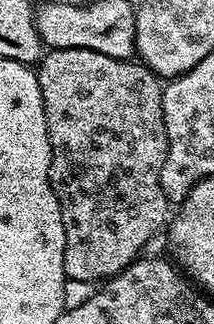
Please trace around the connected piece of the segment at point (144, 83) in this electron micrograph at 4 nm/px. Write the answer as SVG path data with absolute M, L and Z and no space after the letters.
M81 48L45 51L36 77L42 90L52 151L48 181L52 184L66 230L65 277L90 285L107 282L138 259L146 242L158 235L170 216L170 205L160 185L168 149L161 81L139 62L115 60Z

